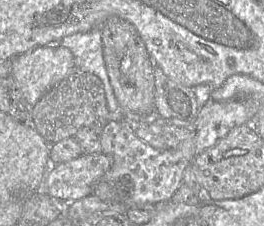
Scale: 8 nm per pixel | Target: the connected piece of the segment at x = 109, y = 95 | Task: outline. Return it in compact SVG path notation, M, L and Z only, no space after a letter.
M99 29L66 36L57 44L72 52L74 68L31 108L31 124L49 144L74 137L82 127L91 128L101 134L109 121L121 119L121 111L104 62Z

